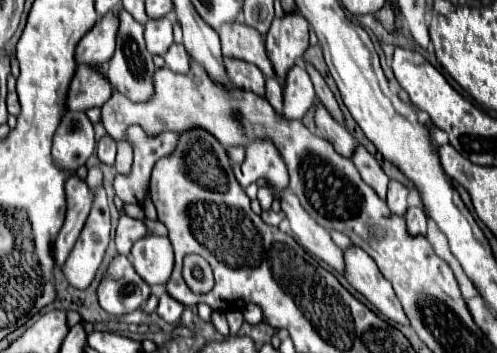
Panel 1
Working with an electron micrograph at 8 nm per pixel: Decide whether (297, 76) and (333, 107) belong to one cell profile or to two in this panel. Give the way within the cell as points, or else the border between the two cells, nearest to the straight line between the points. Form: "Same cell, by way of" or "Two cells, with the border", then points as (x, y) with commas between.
Two cells, with the border (305, 65), (307, 72), (309, 73), (311, 82), (313, 83), (315, 89), (317, 102)

